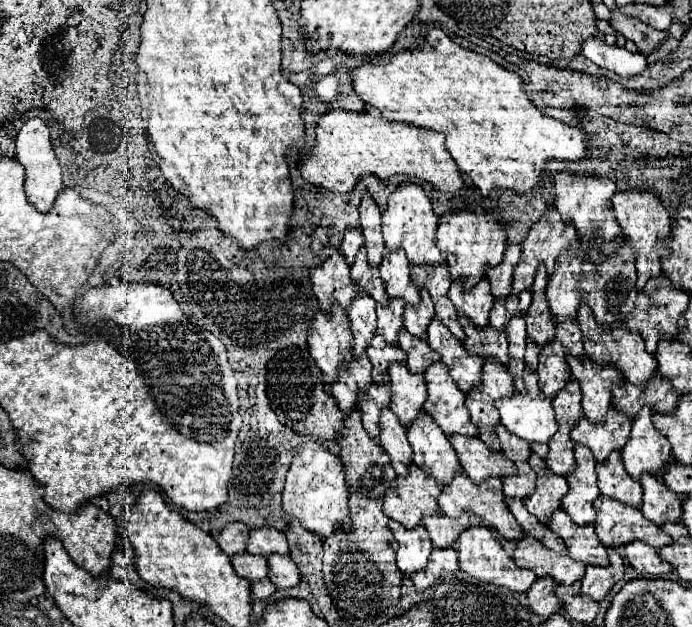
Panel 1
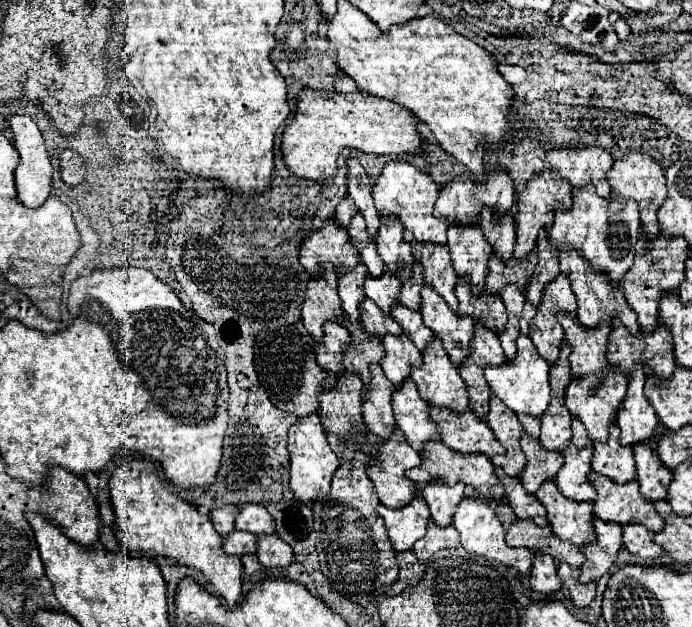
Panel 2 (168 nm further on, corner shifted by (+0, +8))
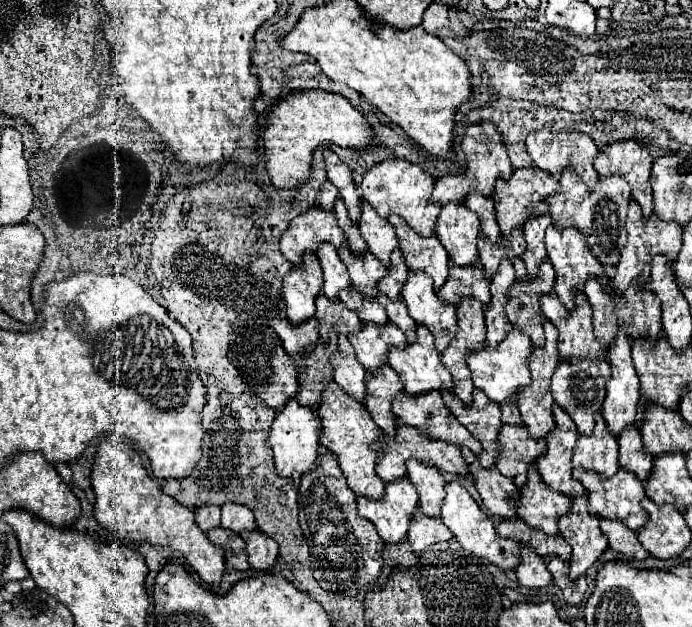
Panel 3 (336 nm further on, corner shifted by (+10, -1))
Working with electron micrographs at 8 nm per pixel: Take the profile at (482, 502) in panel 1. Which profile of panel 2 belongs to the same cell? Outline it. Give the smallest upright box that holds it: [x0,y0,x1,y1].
[406,441,504,499]

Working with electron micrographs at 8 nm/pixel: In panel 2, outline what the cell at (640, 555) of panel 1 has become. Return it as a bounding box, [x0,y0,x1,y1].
[624,525,664,557]

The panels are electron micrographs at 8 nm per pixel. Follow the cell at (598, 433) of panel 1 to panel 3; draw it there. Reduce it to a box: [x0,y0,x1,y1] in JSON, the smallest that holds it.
[552,360,610,434]

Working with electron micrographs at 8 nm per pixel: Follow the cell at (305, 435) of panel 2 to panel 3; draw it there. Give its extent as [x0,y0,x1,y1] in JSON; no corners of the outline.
[268,400,320,480]

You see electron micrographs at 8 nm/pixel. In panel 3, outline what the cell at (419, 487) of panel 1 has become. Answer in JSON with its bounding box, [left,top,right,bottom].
[318,382,386,500]

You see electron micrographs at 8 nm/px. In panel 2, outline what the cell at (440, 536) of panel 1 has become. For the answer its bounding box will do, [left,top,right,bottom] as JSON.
[422,477,464,527]

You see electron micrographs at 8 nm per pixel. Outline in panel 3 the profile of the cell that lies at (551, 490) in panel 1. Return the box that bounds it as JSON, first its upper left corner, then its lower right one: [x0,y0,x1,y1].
[496,424,546,488]

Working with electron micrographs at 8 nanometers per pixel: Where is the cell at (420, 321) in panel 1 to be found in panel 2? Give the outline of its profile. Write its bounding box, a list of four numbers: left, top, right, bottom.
[398,261,424,309]

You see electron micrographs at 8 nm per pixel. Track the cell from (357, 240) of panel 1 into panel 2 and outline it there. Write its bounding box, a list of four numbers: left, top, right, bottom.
[336,195,356,227]

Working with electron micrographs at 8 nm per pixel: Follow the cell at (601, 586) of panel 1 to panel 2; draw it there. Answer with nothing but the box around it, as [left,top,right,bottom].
[580,515,622,583]

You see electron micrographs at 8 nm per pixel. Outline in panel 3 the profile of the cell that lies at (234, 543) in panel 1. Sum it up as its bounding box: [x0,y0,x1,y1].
[196,506,220,532]

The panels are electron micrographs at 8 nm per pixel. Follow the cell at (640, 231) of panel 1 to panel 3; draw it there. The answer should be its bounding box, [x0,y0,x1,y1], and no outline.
[594,140,652,218]

